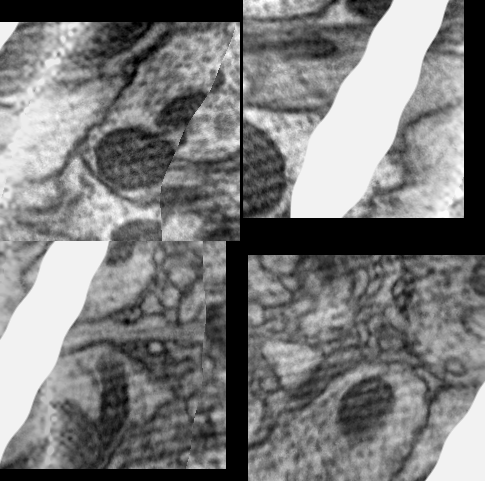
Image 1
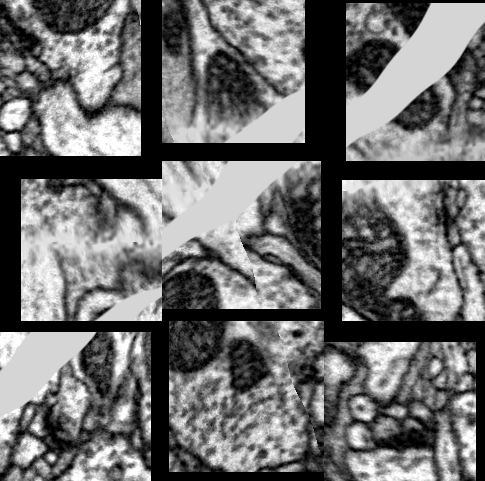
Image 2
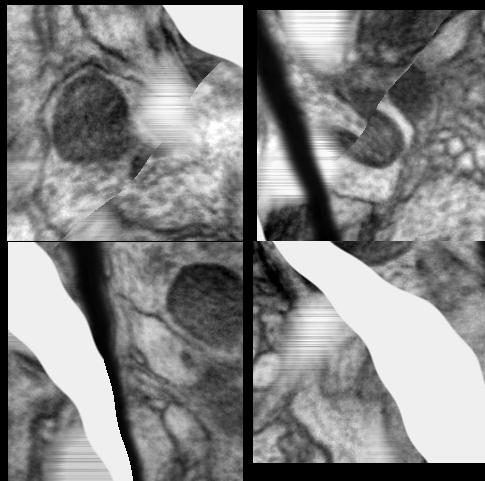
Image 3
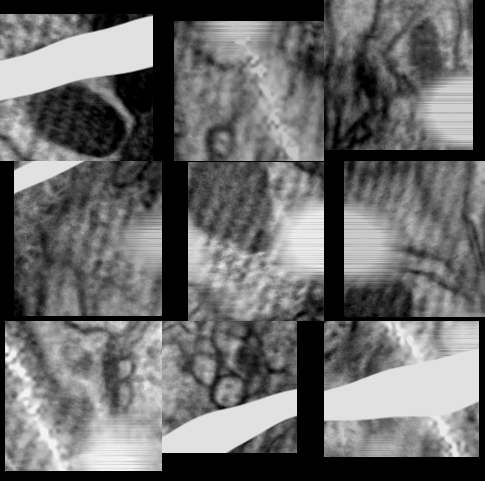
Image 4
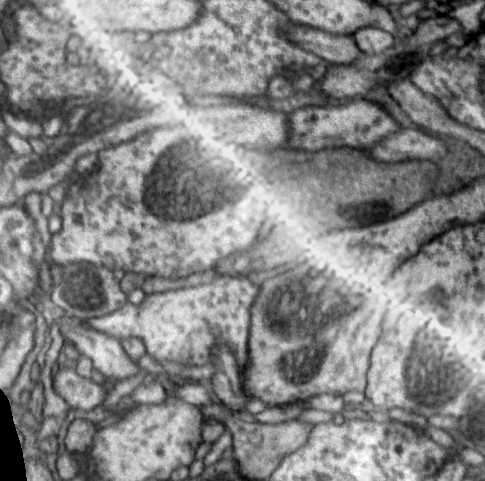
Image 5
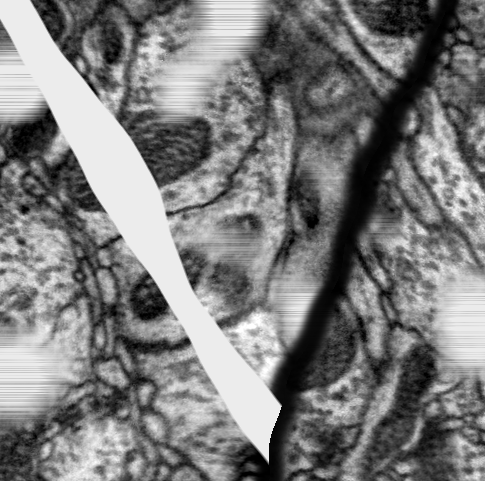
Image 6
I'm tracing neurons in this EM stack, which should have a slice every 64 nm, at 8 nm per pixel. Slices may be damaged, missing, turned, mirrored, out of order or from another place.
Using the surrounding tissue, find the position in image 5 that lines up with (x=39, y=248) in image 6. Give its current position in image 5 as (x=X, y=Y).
(x=375, y=450)

